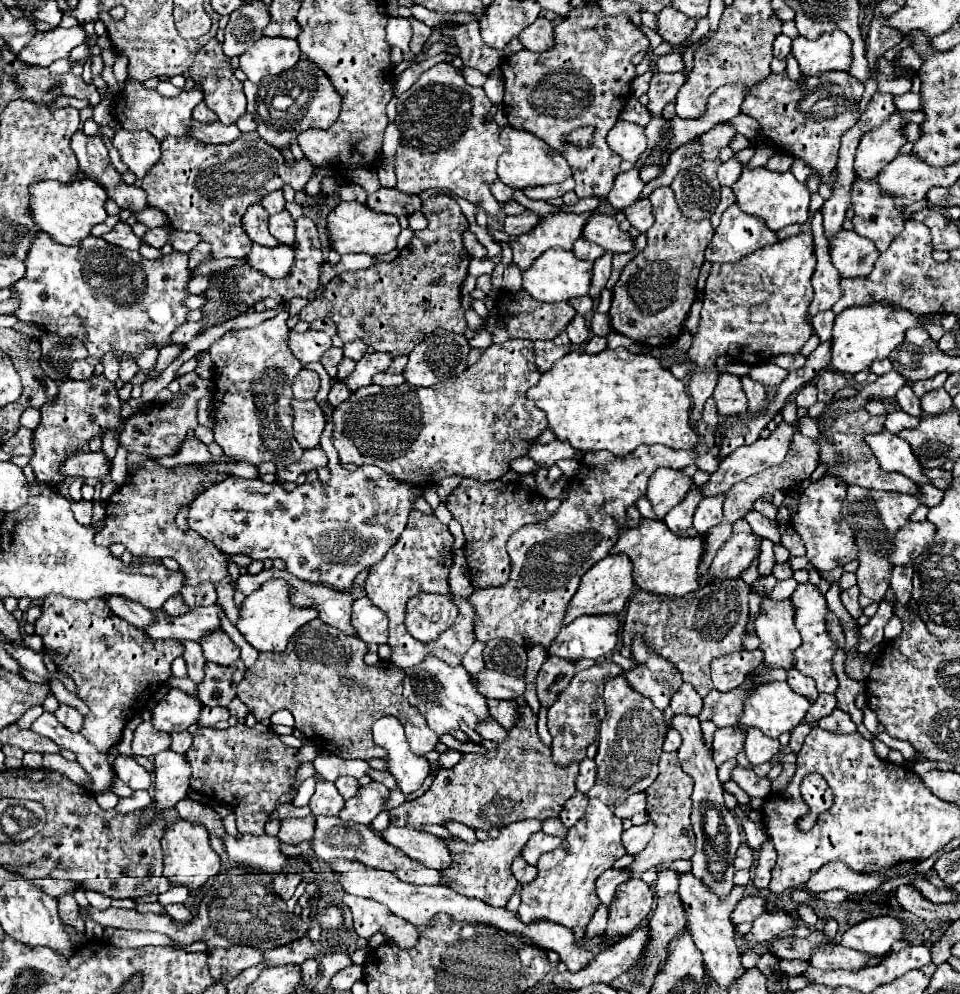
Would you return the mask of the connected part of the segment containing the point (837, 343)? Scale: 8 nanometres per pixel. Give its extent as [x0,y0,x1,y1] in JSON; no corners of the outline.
[830,304,940,374]

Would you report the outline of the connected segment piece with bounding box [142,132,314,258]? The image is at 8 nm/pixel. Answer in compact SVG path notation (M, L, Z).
M242 132L240 140L234 140L226 146L206 146L198 140L186 138L166 138L162 140L160 160L148 170L148 176L142 178L142 190L148 196L148 204L168 216L168 222L174 230L196 232L202 242L208 242L212 258L244 258L248 248L252 246L252 242L240 228L240 216L244 216L246 208L254 202L260 202L266 194L280 190L284 184L290 184L296 192L304 190L312 172L314 164L306 156L302 160L286 164L282 152L260 140L256 132Z

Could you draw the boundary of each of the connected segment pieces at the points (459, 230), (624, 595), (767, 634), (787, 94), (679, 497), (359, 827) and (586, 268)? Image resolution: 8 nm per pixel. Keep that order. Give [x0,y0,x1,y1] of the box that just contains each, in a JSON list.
[[300,196,470,356],[564,556,634,626],[756,600,802,668],[742,72,864,180],[646,468,692,520],[310,816,440,884],[522,248,592,302]]

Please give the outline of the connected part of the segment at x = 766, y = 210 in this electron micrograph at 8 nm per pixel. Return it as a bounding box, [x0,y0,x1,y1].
[732,168,810,230]

